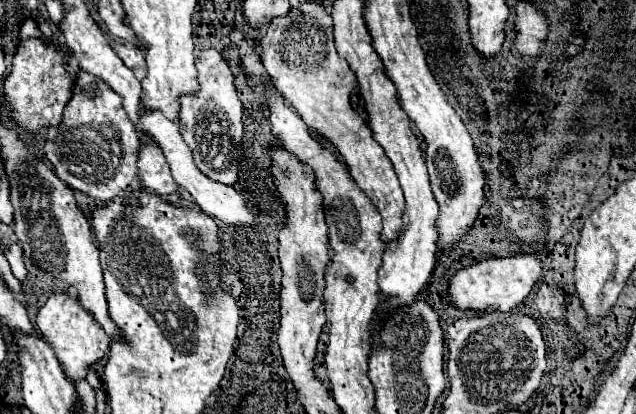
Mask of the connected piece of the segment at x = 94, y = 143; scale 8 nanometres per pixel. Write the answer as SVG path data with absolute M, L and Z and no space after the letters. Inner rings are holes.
M80 71L78 73L78 81L72 87L72 99L68 101L66 109L64 109L64 119L62 125L58 129L50 129L46 145L44 145L44 153L48 157L48 161L54 165L56 175L74 189L80 189L82 193L100 199L100 201L108 201L112 197L116 197L122 189L126 189L134 177L136 177L136 153L140 147L140 139L138 133L134 129L134 125L128 121L128 115L122 109L122 101L120 95L112 93L112 89L108 89L102 81L98 81L96 77L90 77L90 73ZM72 129L74 133L80 135L82 143L72 143Z

